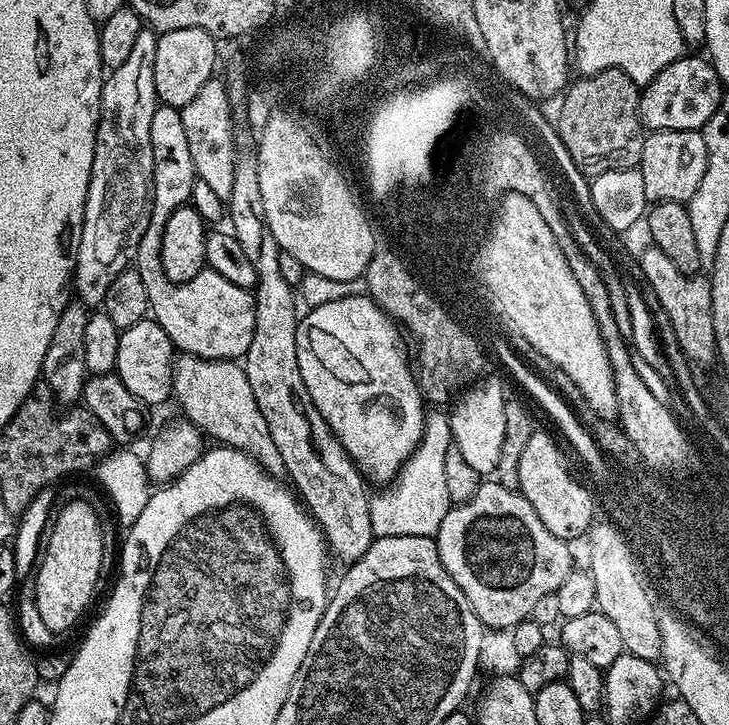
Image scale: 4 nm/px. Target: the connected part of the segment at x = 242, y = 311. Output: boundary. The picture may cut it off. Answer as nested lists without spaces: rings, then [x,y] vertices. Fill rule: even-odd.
[[[205,270],[189,284],[173,287],[171,291],[168,304],[151,301],[150,316],[166,330],[173,349],[203,360],[239,361],[244,357],[254,338],[256,321],[256,297],[249,289],[222,278],[222,274]]]

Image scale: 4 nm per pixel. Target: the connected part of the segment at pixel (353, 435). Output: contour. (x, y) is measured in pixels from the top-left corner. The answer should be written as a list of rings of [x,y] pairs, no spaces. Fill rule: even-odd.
[[[364,294],[342,296],[317,308],[308,308],[304,313],[296,326],[298,370],[302,370],[302,382],[306,382],[314,406],[318,406],[322,418],[352,463],[373,485],[387,485],[394,481],[397,472],[420,444],[426,421],[425,396],[420,391],[413,365],[408,365],[408,352],[400,337],[401,325]]]

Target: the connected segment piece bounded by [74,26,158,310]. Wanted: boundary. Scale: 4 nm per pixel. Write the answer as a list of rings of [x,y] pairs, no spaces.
[[[141,27],[126,62],[107,73],[102,90],[94,166],[74,273],[75,299],[89,310],[103,305],[110,282],[133,263],[152,224],[152,191],[158,188],[154,178],[154,146],[150,142],[150,122],[154,122],[154,110],[158,107],[154,86],[156,37],[153,29]]]

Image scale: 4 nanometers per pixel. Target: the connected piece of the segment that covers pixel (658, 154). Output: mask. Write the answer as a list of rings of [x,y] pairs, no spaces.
[[[662,130],[649,131],[644,137],[642,154],[638,165],[642,182],[646,186],[646,198],[649,202],[678,202],[687,205],[688,199],[698,190],[702,174],[706,174],[708,151],[703,135],[699,131]]]

